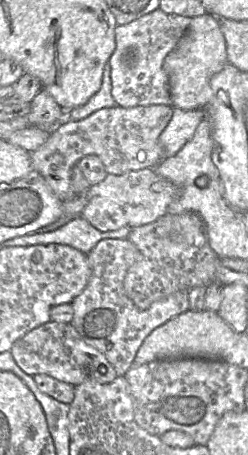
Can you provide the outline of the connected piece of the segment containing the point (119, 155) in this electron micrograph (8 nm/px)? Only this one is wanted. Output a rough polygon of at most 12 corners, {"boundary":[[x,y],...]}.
{"boundary":[[172,106],[101,108],[30,153],[61,201],[97,155],[108,174],[155,168]]}

